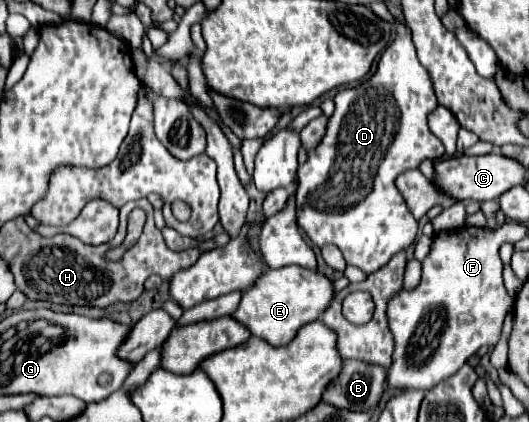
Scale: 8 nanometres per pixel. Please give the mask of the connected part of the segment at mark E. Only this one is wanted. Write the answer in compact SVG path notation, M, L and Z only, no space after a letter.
M299 265L283 269L267 269L255 287L241 297L239 309L233 313L253 335L265 339L271 345L287 345L299 331L299 327L317 321L335 297L333 281L319 271L311 271Z

